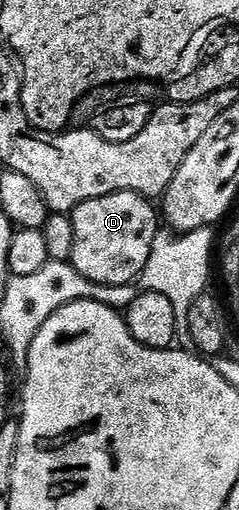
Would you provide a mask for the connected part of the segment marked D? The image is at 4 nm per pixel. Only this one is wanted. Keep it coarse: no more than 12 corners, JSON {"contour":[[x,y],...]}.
{"contour":[[139,193],[69,214],[71,265],[98,285],[142,273],[161,217]]}

